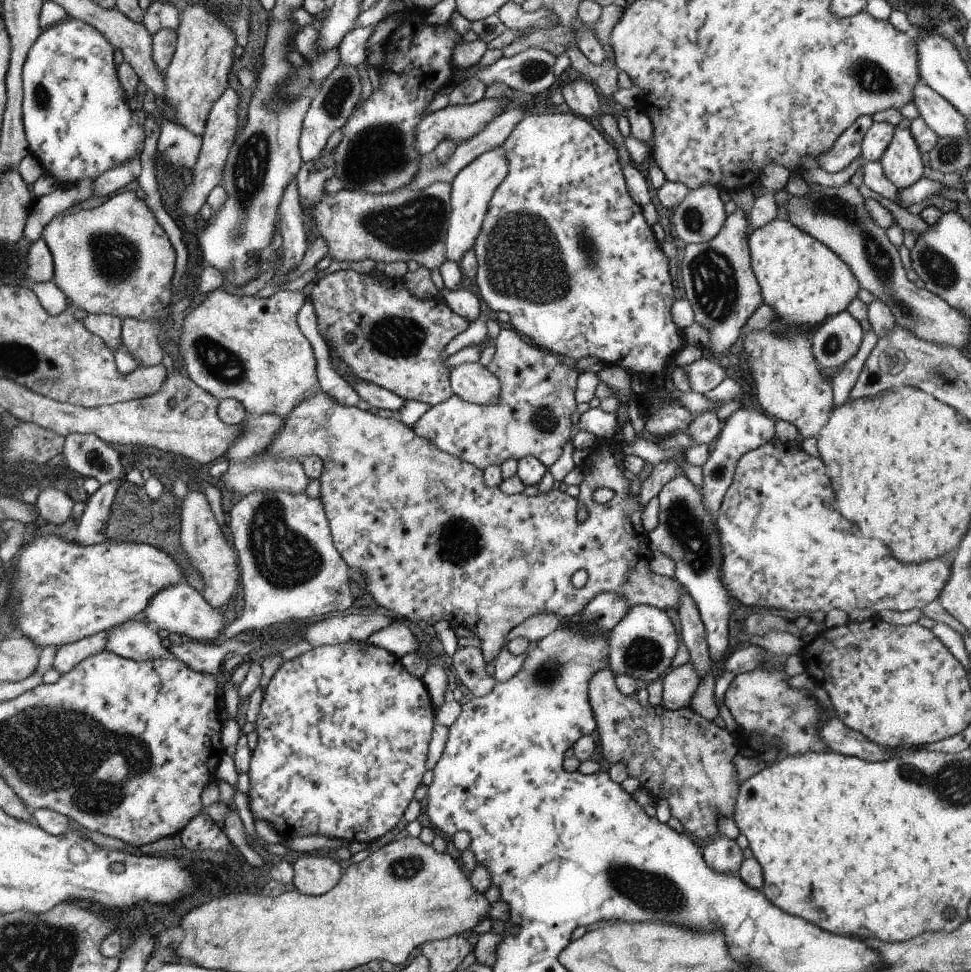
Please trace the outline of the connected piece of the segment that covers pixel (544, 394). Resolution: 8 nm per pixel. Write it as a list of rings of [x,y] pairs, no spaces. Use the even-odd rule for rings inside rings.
[[[503,325],[494,345],[496,352],[487,368],[500,380],[498,402],[473,404],[455,395],[424,412],[412,430],[416,436],[430,440],[434,448],[480,470],[526,456],[534,456],[548,468],[560,458],[571,438],[579,372],[557,354],[528,344],[510,325]]]

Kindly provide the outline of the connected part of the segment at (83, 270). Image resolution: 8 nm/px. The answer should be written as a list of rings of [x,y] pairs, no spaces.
[[[126,190],[114,194],[95,208],[65,216],[58,214],[44,228],[42,238],[46,240],[53,258],[53,282],[64,292],[74,310],[84,310],[88,315],[112,314],[120,319],[130,316],[148,320],[170,306],[174,294],[172,280],[176,272],[176,252],[168,240],[166,230],[156,220],[146,202],[136,196],[136,192]]]

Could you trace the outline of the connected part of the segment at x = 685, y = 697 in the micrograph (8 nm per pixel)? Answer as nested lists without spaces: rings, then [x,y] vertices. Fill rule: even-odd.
[[[690,662],[679,668],[671,668],[662,678],[662,706],[670,711],[690,708],[698,682],[700,676]]]

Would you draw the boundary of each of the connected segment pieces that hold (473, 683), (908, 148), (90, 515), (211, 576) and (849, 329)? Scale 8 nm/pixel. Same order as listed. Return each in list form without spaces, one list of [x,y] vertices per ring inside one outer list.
[[[464,646],[454,654],[452,666],[454,666],[457,672],[457,680],[463,687],[468,688],[468,691],[475,696],[486,696],[490,693],[496,684],[496,678],[492,674],[491,668],[486,663],[486,658],[482,650],[476,646]]]
[[[897,128],[894,138],[879,161],[884,175],[898,190],[914,186],[924,176],[924,162],[910,128]]]
[[[112,480],[108,484],[102,484],[100,489],[90,497],[87,508],[74,529],[73,538],[76,544],[90,546],[90,544],[102,544],[110,540],[107,532],[108,520],[110,520],[110,510],[114,496],[120,487],[120,480]]]
[[[198,490],[188,491],[181,501],[180,548],[186,552],[190,565],[194,566],[204,580],[202,596],[216,610],[227,609],[234,601],[236,590],[240,587],[240,568],[238,554],[232,544],[224,538],[221,527],[210,508],[205,494]]]
[[[847,311],[826,318],[809,333],[812,355],[824,369],[834,369],[849,362],[864,338],[861,324]]]

